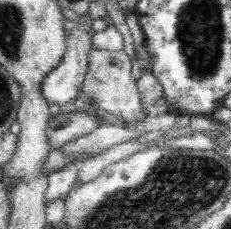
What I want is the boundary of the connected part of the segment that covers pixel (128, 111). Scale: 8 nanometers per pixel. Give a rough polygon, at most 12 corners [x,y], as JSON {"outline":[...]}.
{"outline":[[124,50],[89,53],[82,90],[124,123],[147,117]]}

